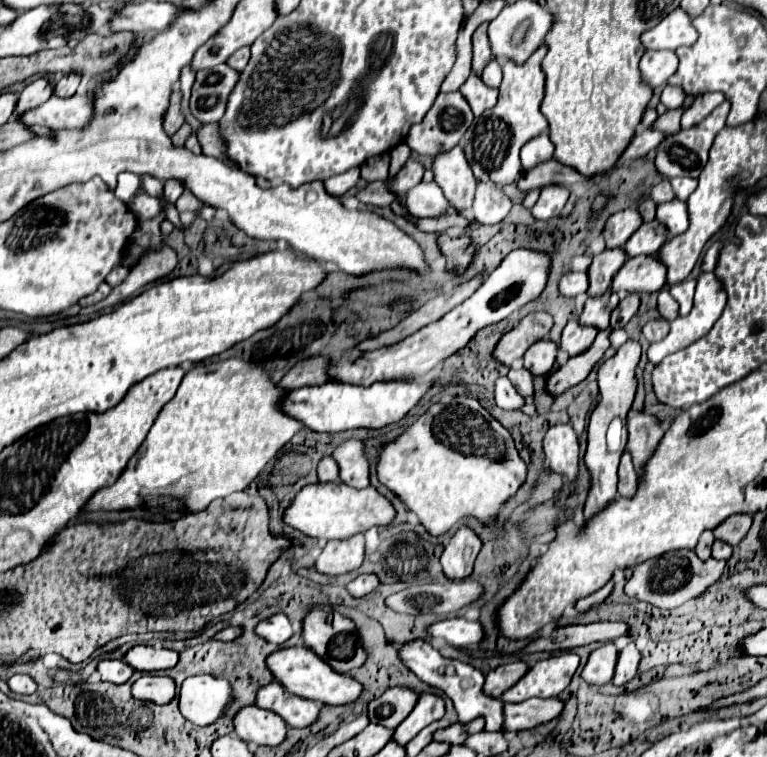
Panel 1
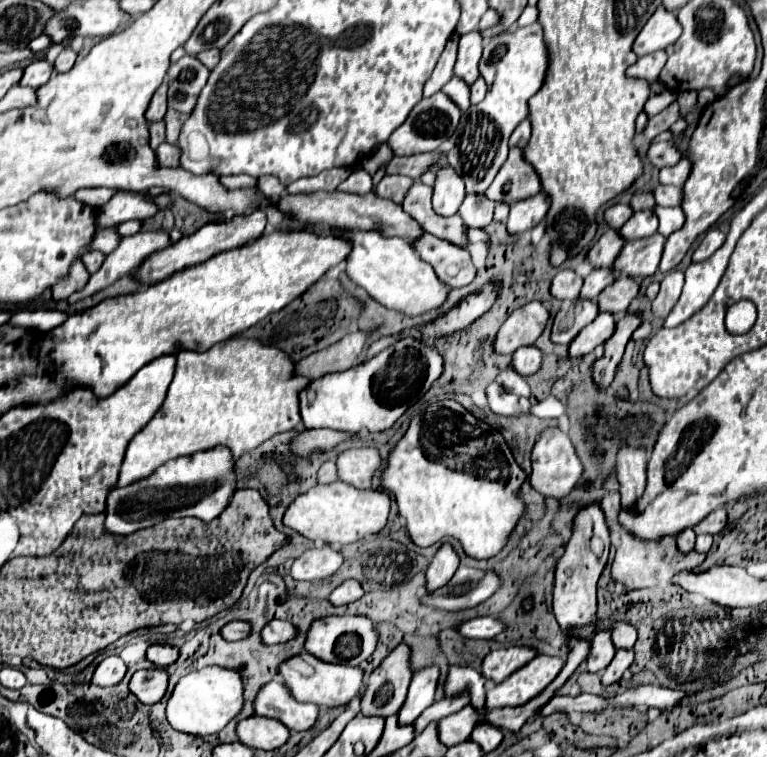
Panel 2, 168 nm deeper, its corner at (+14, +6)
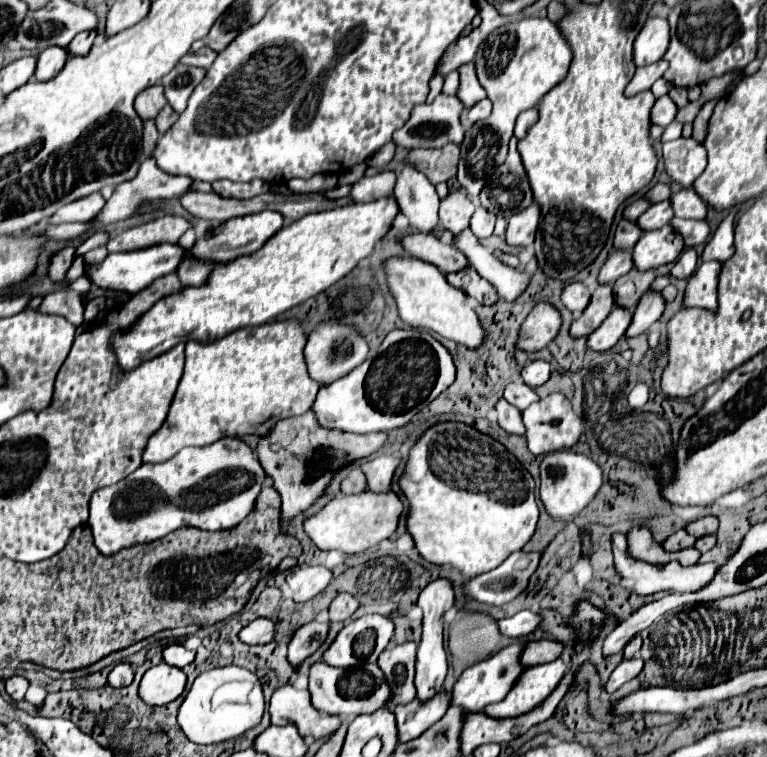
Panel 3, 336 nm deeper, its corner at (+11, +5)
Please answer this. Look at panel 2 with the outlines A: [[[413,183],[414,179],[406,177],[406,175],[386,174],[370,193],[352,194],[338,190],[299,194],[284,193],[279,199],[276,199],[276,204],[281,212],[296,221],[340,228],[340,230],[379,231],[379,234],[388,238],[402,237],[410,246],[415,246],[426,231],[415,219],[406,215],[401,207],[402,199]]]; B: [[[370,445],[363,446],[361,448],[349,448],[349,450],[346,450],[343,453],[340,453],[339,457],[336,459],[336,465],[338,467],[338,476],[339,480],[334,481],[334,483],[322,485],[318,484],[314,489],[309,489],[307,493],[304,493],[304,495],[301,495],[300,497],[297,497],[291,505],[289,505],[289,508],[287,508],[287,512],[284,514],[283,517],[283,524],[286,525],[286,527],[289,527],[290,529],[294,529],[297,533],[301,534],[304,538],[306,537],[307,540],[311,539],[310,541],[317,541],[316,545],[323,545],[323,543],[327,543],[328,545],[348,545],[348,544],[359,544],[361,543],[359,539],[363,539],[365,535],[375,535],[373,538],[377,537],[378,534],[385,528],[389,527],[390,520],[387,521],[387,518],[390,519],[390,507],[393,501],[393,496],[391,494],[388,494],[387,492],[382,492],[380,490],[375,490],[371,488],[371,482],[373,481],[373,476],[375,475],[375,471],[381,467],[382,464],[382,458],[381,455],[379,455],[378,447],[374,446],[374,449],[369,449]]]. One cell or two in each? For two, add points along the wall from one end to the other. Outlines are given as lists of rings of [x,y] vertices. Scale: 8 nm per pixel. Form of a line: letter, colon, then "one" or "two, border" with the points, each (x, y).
A: two, border (372, 192), (382, 198), (389, 198), (400, 204)
B: two, border (339, 480), (348, 482), (357, 488), (370, 488)

